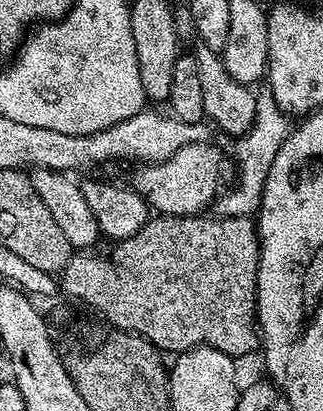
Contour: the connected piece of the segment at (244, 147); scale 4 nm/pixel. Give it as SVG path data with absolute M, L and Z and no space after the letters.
M260 92L257 97L257 115L253 127L248 133L234 142L234 160L237 162L237 176L233 184L218 198L217 213L221 217L251 217L258 214L263 204L265 179L269 179L269 167L273 167L273 159L277 159L277 151L285 147L285 139L289 139L293 121L288 114L271 97L270 92Z

